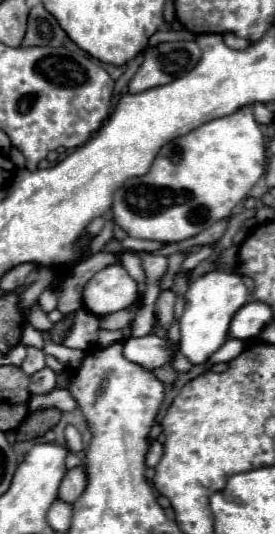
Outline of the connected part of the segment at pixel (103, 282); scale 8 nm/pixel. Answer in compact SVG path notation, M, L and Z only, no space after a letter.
M106 266L84 288L84 304L94 316L106 316L128 308L134 302L136 286L120 266Z

